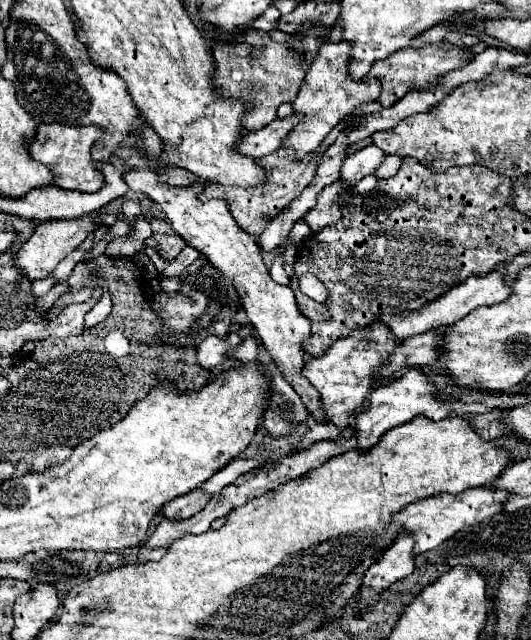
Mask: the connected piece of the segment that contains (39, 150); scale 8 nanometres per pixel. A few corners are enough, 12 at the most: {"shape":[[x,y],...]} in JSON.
{"shape":[[39,124],[27,152],[55,186],[97,192],[97,126]]}

